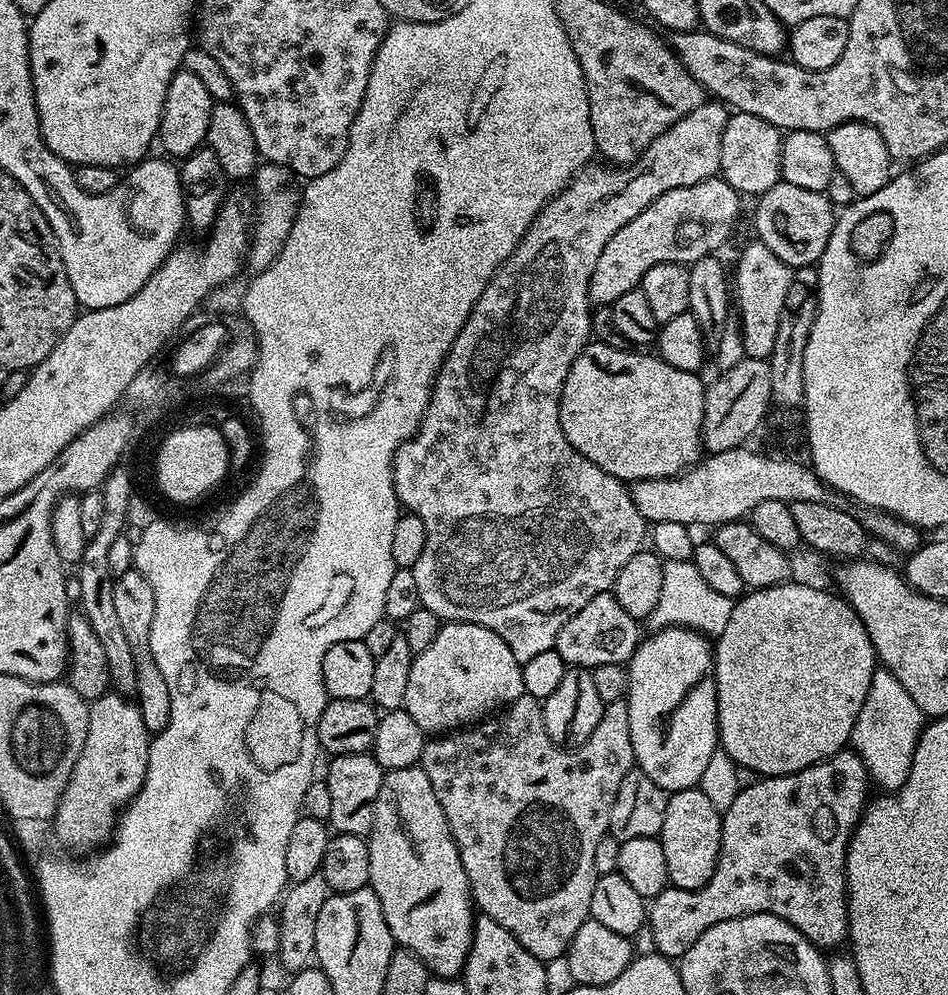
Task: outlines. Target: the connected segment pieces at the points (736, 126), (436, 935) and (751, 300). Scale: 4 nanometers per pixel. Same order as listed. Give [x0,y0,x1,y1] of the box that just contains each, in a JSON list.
[[719,111,783,198],[366,768,474,977],[734,239,794,360]]

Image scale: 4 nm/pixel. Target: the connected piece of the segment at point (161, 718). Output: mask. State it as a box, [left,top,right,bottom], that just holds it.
[113,568,170,734]

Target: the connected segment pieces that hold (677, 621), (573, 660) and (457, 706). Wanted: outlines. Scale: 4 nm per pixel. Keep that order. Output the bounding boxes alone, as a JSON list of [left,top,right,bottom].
[[647,561,733,638],[556,592,641,670],[403,622,522,734]]

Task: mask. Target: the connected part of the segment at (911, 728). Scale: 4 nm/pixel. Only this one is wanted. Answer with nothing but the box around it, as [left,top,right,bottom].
[851,670,926,794]

